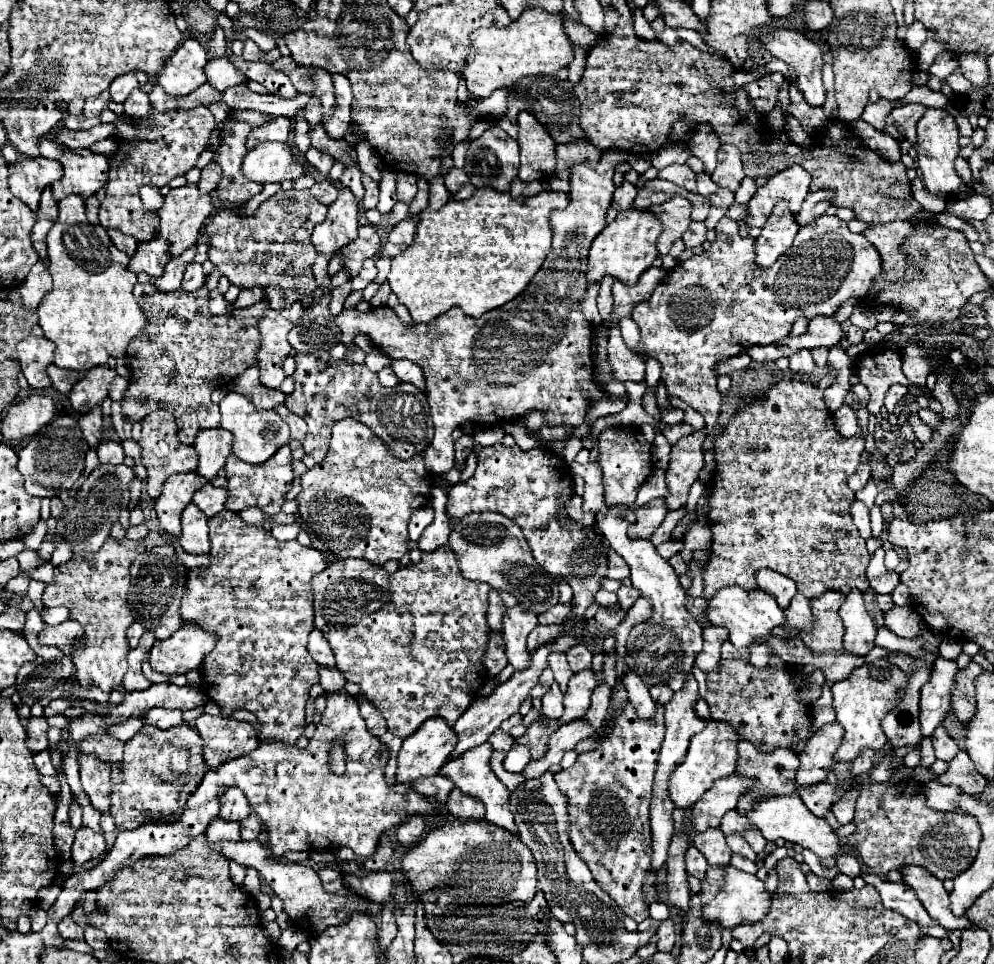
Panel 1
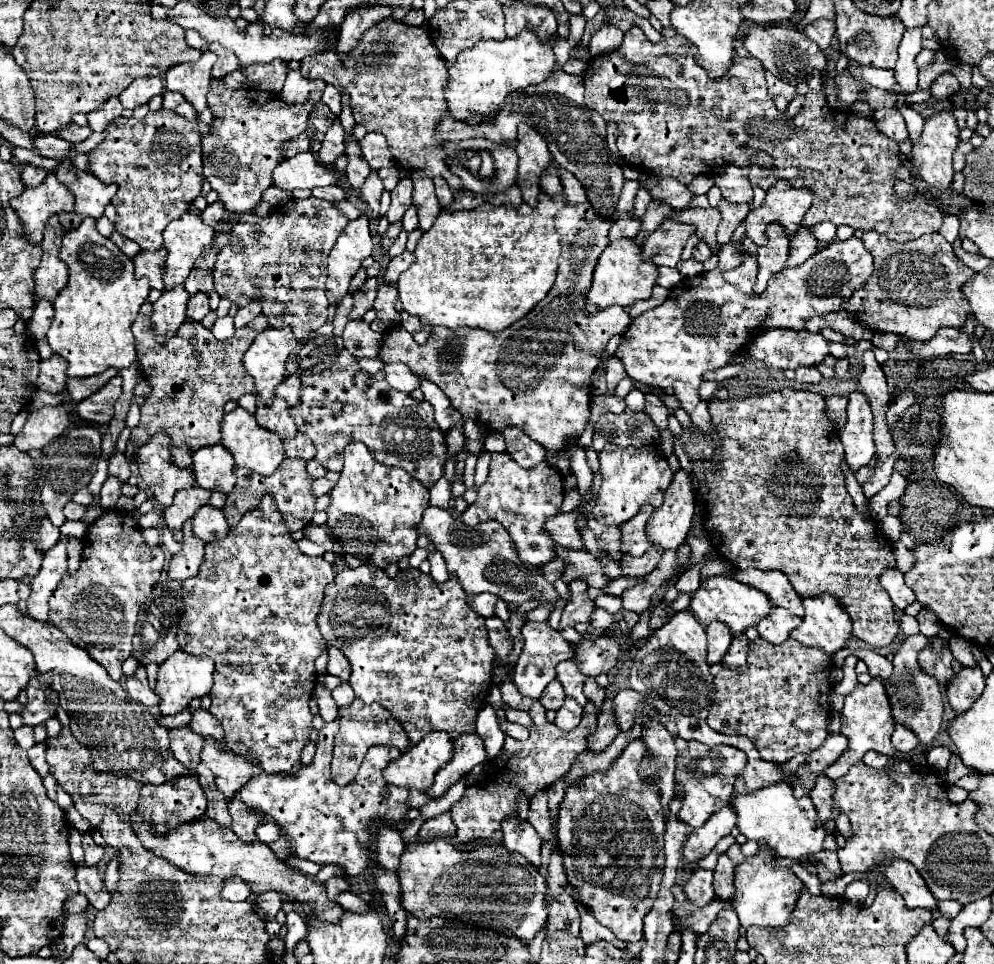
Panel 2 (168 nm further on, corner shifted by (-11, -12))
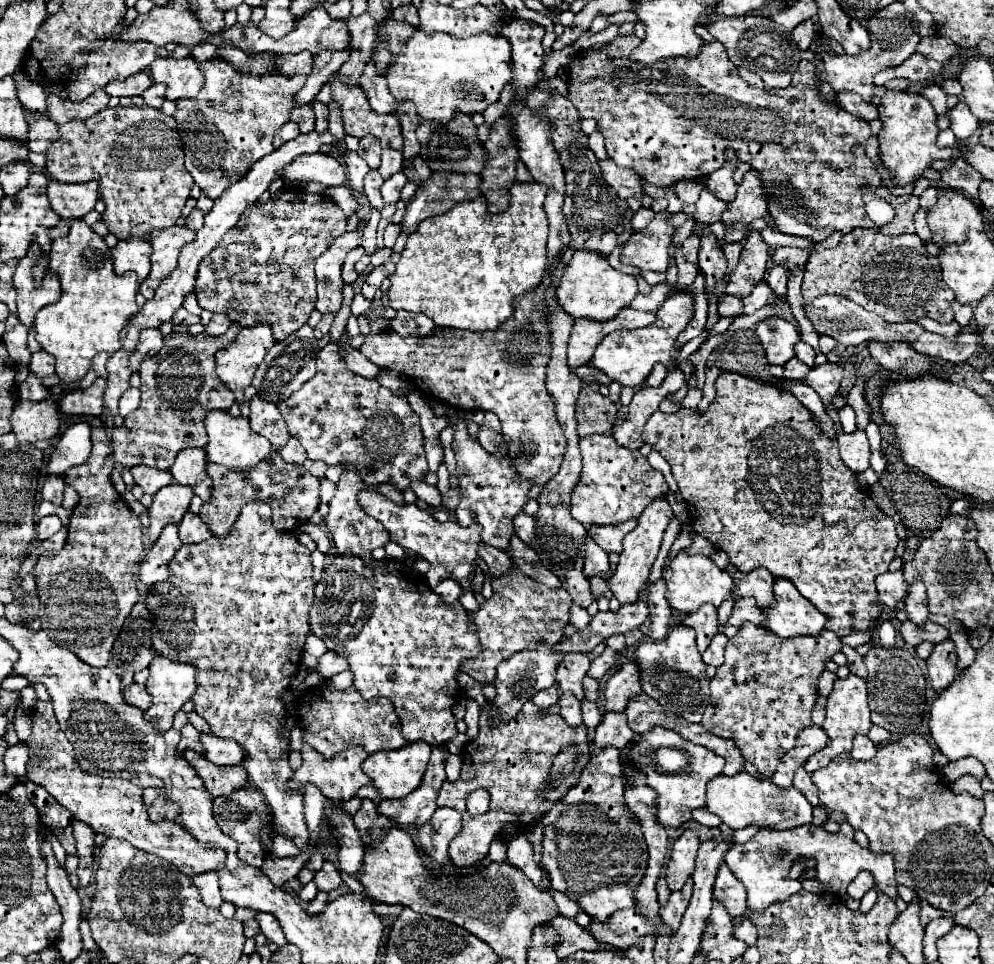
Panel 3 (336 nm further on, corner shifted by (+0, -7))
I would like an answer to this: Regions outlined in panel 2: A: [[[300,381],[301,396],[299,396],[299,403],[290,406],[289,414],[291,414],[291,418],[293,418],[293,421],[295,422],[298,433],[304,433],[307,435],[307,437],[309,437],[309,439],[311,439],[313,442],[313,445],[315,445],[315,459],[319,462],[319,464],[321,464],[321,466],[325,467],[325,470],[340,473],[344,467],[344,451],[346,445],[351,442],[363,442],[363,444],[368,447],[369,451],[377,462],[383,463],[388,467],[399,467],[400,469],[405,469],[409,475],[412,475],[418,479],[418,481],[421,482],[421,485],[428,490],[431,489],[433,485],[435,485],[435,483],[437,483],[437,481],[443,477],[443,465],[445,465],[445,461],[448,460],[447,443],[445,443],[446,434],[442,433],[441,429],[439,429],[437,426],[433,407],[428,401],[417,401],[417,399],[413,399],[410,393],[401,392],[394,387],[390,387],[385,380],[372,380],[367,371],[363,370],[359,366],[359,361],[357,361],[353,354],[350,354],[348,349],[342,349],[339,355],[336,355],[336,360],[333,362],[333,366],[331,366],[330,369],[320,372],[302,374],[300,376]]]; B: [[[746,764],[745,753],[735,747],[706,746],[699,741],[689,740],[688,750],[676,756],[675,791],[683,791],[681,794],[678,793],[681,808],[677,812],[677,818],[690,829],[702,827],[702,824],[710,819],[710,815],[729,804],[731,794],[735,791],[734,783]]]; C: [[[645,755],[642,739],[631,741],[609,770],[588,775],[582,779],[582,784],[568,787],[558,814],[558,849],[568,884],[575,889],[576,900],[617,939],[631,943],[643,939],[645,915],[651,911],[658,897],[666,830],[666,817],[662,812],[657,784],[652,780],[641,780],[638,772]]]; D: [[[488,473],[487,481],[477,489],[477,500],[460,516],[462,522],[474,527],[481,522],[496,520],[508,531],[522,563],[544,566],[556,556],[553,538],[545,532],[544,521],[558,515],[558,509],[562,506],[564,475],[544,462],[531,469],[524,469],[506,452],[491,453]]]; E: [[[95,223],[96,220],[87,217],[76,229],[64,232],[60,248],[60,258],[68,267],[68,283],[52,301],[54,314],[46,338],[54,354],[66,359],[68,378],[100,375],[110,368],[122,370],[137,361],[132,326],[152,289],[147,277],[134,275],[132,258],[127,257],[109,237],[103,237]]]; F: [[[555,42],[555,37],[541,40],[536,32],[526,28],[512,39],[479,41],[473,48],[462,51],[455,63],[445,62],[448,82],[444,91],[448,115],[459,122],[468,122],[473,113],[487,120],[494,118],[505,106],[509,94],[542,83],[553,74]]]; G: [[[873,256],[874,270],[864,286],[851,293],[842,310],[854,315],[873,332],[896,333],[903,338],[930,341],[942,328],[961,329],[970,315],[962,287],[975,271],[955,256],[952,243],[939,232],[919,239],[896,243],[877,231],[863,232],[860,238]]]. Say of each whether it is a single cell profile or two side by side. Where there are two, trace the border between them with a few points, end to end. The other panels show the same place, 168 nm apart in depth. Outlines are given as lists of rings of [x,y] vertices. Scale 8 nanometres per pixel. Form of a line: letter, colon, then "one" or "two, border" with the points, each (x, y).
A: one
B: one
C: one
D: one
E: one
F: one
G: one

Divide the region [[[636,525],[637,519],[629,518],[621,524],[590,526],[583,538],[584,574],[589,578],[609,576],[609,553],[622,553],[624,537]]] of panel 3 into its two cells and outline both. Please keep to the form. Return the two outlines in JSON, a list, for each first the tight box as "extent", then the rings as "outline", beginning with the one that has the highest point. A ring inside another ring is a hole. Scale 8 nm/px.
[{"extent":[588,518,637,555],"outline":[[[629,518],[621,524],[593,525],[588,532],[595,544],[605,552],[615,552],[619,555],[623,550],[623,540],[628,532],[634,530],[637,519]]]},{"extent":[583,532,609,578],"outline":[[[589,532],[583,538],[585,547],[584,574],[589,578],[593,576],[609,576],[609,553],[598,547]]]}]

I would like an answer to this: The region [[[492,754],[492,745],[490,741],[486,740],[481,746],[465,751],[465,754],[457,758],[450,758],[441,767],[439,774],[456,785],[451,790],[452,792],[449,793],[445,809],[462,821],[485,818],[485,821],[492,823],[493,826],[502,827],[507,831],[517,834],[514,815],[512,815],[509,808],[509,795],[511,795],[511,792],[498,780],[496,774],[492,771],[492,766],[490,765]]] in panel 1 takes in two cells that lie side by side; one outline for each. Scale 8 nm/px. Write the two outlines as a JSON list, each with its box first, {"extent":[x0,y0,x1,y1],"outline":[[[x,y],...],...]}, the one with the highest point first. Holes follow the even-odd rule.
[{"extent":[439,740,517,834],"outline":[[[486,740],[481,746],[465,751],[465,754],[457,758],[450,758],[441,767],[439,774],[452,781],[456,785],[455,788],[458,788],[459,791],[463,791],[466,795],[471,795],[472,798],[478,799],[485,805],[485,821],[492,823],[493,826],[502,827],[507,831],[517,834],[514,815],[512,815],[509,808],[509,795],[511,795],[511,792],[498,780],[496,774],[492,771],[492,766],[490,765],[492,754],[492,745],[490,741]]]},{"extent":[445,788,485,821],"outline":[[[454,788],[451,791],[445,807],[451,815],[462,821],[485,818],[485,805],[482,802],[472,798],[471,795],[466,795],[463,791],[459,791],[458,788]]]}]

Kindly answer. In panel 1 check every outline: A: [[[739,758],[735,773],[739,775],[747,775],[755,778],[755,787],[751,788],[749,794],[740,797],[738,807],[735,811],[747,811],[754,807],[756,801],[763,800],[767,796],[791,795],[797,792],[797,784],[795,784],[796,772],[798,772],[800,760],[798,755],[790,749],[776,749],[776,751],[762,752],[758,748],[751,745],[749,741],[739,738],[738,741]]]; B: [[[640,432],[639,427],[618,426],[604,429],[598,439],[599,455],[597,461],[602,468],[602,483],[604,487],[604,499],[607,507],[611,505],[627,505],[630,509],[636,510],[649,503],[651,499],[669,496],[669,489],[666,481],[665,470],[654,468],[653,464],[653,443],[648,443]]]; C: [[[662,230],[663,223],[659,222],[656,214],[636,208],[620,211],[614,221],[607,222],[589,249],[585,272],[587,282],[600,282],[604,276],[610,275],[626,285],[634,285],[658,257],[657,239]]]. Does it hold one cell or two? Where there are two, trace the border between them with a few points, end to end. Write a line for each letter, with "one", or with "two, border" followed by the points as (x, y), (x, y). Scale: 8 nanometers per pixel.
A: one
B: two, border (654, 468), (639, 487), (631, 507)
C: one

